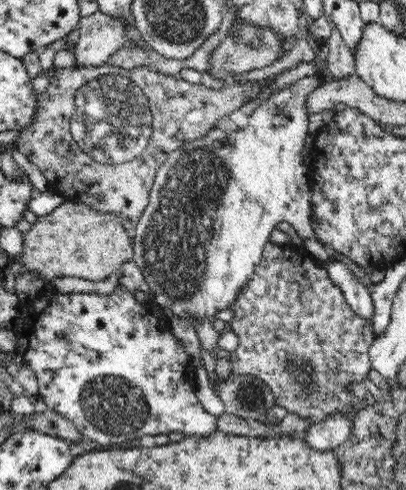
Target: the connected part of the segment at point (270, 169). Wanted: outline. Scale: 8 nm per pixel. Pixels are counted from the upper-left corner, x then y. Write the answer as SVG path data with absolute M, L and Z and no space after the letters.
M316 75L299 79L295 84L288 87L288 89L276 91L267 99L260 101L256 109L253 109L249 114L248 123L245 128L238 129L235 132L212 129L204 137L193 139L192 142L183 142L183 145L171 151L167 155L166 161L156 169L148 207L145 207L135 227L133 235L133 260L142 270L150 292L154 293L154 304L159 310L164 308L172 310L174 316L182 318L182 320L188 322L192 327L195 325L193 323L195 320L208 320L210 323L216 321L219 311L229 309L236 302L237 296L243 291L246 283L254 277L254 271L256 271L256 267L258 267L262 259L264 245L269 243L270 233L276 229L276 225L281 221L290 223L303 241L305 239L312 239L318 242L317 237L315 237L316 232L311 226L311 220L309 219L309 211L311 209L311 168L304 165L302 150L304 139L309 133L309 113L305 108L305 99L321 85L322 79Z

